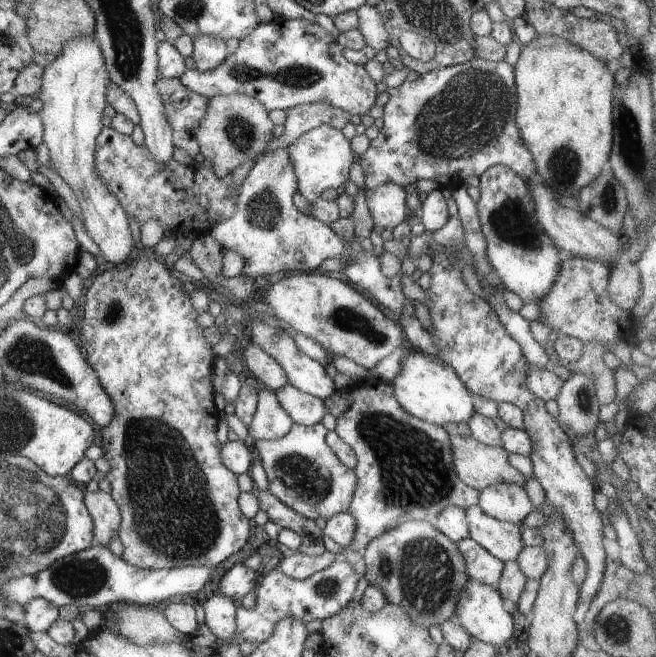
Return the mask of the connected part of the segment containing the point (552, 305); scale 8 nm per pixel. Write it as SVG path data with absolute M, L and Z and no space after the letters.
M570 255L561 262L559 273L547 295L536 301L541 312L538 321L560 335L576 337L583 343L604 341L607 350L610 350L613 340L624 340L620 336L620 328L630 331L632 328L629 321L631 312L621 309L609 297L607 282L610 273L610 268L598 259Z

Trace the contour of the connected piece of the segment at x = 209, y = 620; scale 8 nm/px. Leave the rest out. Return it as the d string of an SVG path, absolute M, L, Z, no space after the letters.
M215 593L203 603L205 623L220 638L230 638L236 630L236 604L231 598Z

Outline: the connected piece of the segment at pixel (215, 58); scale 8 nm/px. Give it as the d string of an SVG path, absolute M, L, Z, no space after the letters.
M198 35L193 38L193 55L196 70L209 71L216 68L229 54L226 41L214 35Z

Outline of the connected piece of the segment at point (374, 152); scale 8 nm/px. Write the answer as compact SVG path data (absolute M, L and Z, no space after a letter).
M475 56L459 65L430 69L412 82L405 81L397 88L388 88L386 92L390 96L383 106L382 129L370 141L368 150L358 157L368 191L382 183L396 183L405 187L420 179L428 179L438 182L440 189L450 192L464 184L464 179L468 176L479 177L496 165L507 166L524 180L534 176L535 162L515 119L515 76L514 69L508 62L487 61Z

